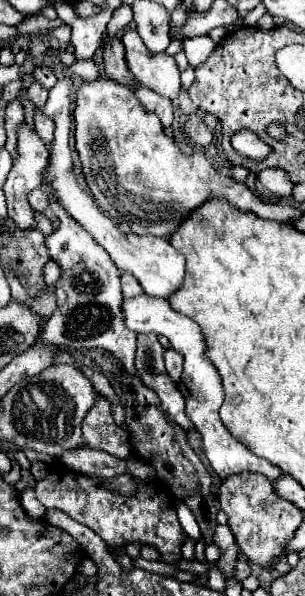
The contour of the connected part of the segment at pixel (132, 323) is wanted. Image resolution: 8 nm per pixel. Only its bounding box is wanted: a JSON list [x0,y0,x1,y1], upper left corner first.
[122,295,284,481]

